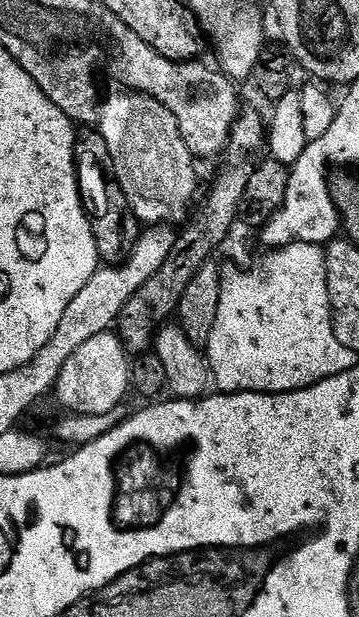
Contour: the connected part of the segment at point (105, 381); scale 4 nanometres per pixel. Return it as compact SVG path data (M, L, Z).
M106 331L97 337L92 337L90 341L85 341L85 345L81 345L81 349L77 349L77 353L73 353L73 357L69 357L69 361L65 361L65 369L61 369L61 377L55 383L53 392L54 398L59 398L59 403L64 407L64 412L76 415L96 415L97 413L109 413L113 409L117 409L117 405L126 400L131 387L131 365L132 360L129 353L123 347L123 343L119 340L118 334Z

